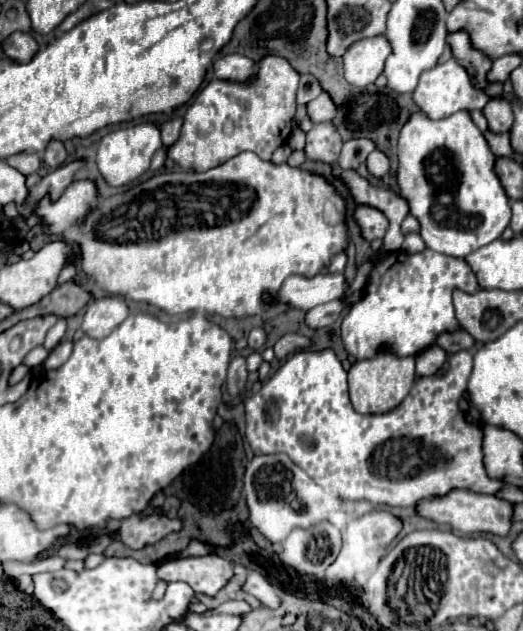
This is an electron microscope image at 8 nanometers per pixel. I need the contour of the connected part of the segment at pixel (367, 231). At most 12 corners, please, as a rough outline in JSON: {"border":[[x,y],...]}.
{"border":[[359,206],[355,220],[363,236],[381,240],[389,228],[387,216],[371,206]]}

